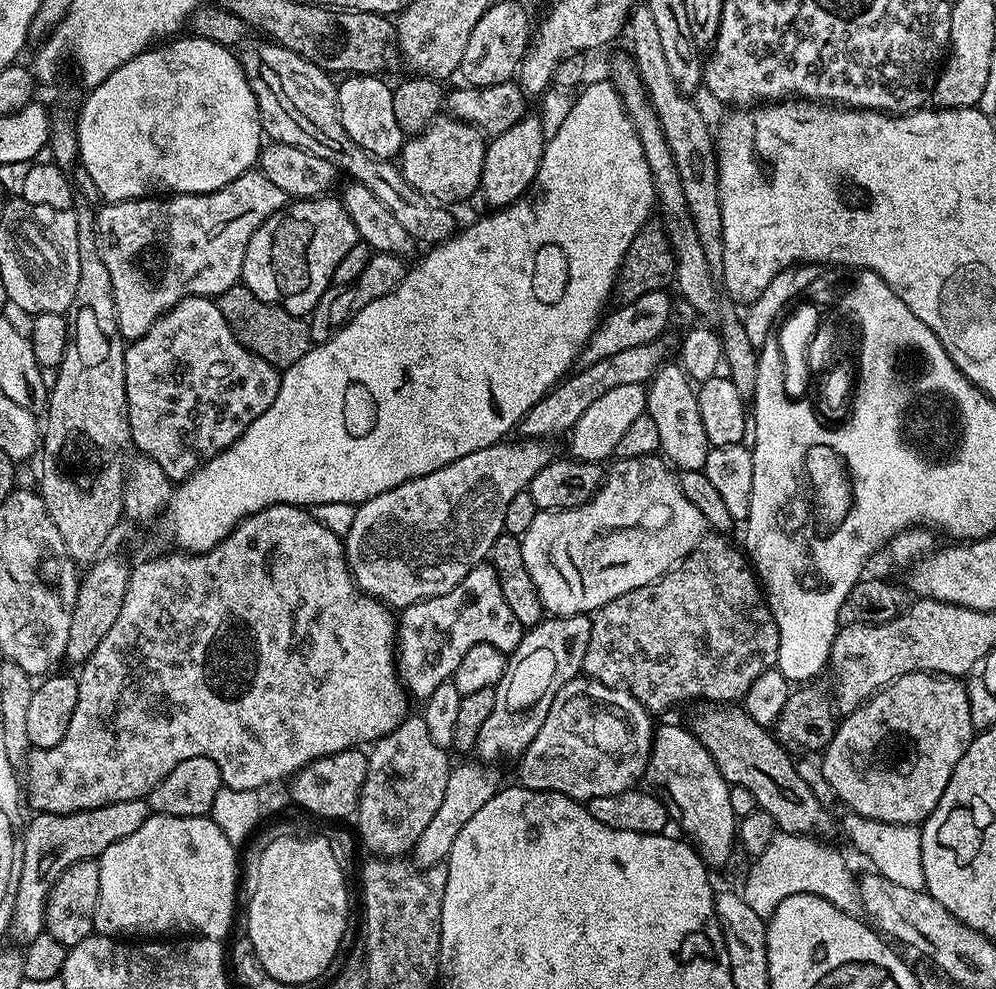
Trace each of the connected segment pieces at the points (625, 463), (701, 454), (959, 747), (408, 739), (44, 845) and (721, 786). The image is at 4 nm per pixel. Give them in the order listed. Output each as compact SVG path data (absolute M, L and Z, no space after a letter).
M659 455L630 458L629 460L617 459L615 463L616 465L612 469L610 467L607 469L604 483L592 495L592 499L584 504L579 504L577 508L537 511L534 522L530 522L530 530L526 530L526 534L521 539L523 561L526 570L529 571L531 581L534 582L534 589L538 592L538 598L541 600L545 613L552 616L594 614L599 608L606 606L606 602L610 602L630 590L638 590L638 586L646 586L650 582L662 578L666 573L672 571L681 560L687 558L704 541L704 537L709 535L709 517L705 516L702 510L698 510L698 506L694 506L694 502L690 502L690 498L686 498L686 494L682 494L682 486L677 473Z
M665 362L652 377L647 389L647 415L652 416L654 422L658 422L658 438L663 459L680 472L703 469L710 445L706 438L706 430L702 430L696 388L688 373L680 367L679 363Z
M911 672L894 682L890 682L881 692L875 692L866 703L855 708L853 712L847 713L837 723L832 741L828 743L827 748L822 753L824 757L822 774L826 774L826 782L832 788L832 796L835 799L840 799L848 807L847 811L849 813L865 816L866 818L874 818L878 822L920 826L923 825L924 819L932 813L934 806L938 806L938 802L942 798L942 790L946 790L946 782L950 782L950 774L954 774L954 766L958 766L962 754L966 754L973 735L974 729L970 718L967 683L955 676L942 676L930 672Z
M409 715L403 722L399 724L394 731L386 734L381 740L375 741L371 745L368 752L368 769L366 770L366 782L362 786L362 794L360 795L360 805L354 813L354 821L360 827L360 840L369 848L369 853L375 854L380 858L400 858L405 854L411 853L413 846L418 842L418 837L422 835L422 830L426 830L426 825L430 823L430 818L434 818L434 813L437 812L438 806L442 802L442 797L446 795L446 782L450 771L450 763L448 764L449 753L445 749L438 747L434 742L434 738L430 738L430 730L426 730L426 722L423 715Z
M147 799L114 802L98 806L94 810L71 812L65 816L49 812L33 815L33 820L29 824L27 821L22 832L20 877L12 920L8 924L8 936L16 939L17 941L13 941L20 946L34 942L38 934L46 931L46 902L53 882L70 866L83 860L96 860L114 842L134 834L134 830L138 830L138 826L142 826L149 815Z
M664 724L655 729L646 780L662 793L672 811L671 823L685 832L683 835L695 845L705 864L724 864L731 858L732 847L738 844L738 817L730 810L730 785L706 746L685 725Z

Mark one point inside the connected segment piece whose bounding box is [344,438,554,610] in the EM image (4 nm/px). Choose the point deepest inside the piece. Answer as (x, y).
(416, 541)

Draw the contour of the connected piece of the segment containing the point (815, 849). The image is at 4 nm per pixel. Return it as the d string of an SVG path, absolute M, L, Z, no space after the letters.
M780 832L772 839L770 846L766 846L764 853L755 857L754 864L756 872L745 878L742 895L746 905L760 916L772 916L782 901L803 892L826 898L826 902L832 902L843 912L856 914L861 911L860 885L848 869L847 858L823 839Z

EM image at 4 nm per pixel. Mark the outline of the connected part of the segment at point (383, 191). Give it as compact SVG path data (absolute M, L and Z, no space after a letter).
M245 39L239 45L238 59L260 111L263 135L269 141L298 146L302 150L310 150L310 154L318 154L318 158L329 160L343 175L345 172L355 183L366 186L366 190L370 190L370 194L374 194L374 198L378 198L378 202L398 218L402 230L406 230L413 241L425 240L425 245L431 246L456 235L458 223L452 217L451 207L414 190L392 160L383 160L362 150L362 146L346 134L336 101L338 84L329 73L314 62L294 54L294 50L252 39Z

